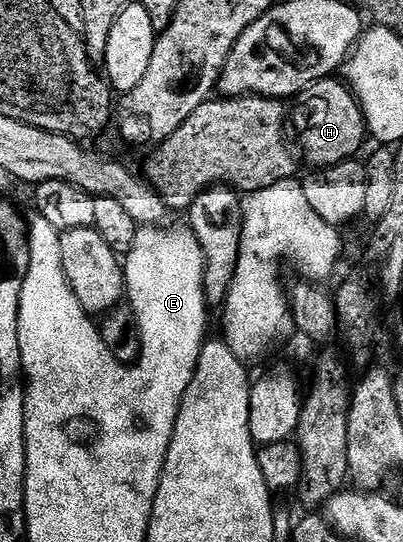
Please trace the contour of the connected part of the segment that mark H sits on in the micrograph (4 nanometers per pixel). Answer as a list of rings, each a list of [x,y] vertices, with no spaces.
[[[328,77],[326,79],[318,79],[316,83],[311,83],[299,94],[297,97],[297,103],[300,103],[303,106],[303,132],[299,135],[299,147],[298,150],[301,152],[303,150],[303,155],[308,159],[312,164],[310,165],[315,169],[322,169],[324,167],[332,167],[333,165],[337,165],[338,163],[343,163],[346,159],[356,158],[360,153],[359,150],[363,147],[363,142],[368,142],[369,136],[367,134],[367,122],[365,121],[365,117],[363,116],[363,110],[361,109],[361,105],[355,99],[354,93],[351,91],[350,87],[347,86],[346,82],[342,78],[339,77]]]

